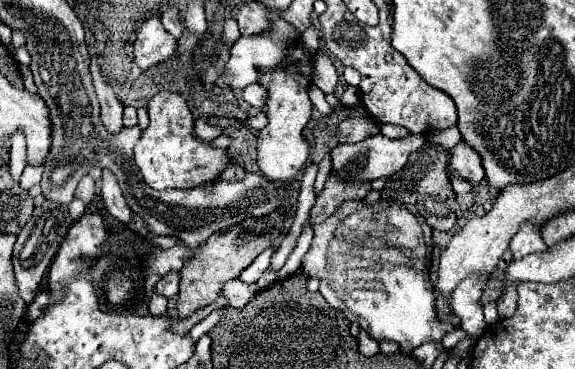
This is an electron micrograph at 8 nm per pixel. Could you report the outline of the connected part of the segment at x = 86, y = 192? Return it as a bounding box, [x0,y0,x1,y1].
[75,175,95,203]

